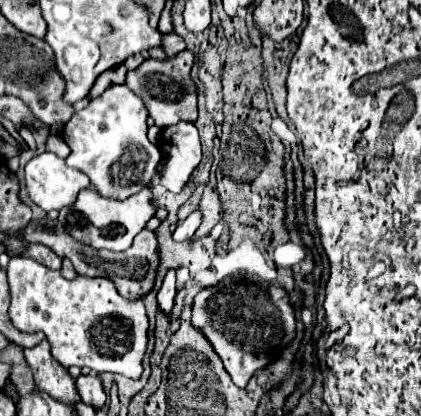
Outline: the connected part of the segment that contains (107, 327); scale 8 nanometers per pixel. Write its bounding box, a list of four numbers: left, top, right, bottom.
[7,256,147,380]

